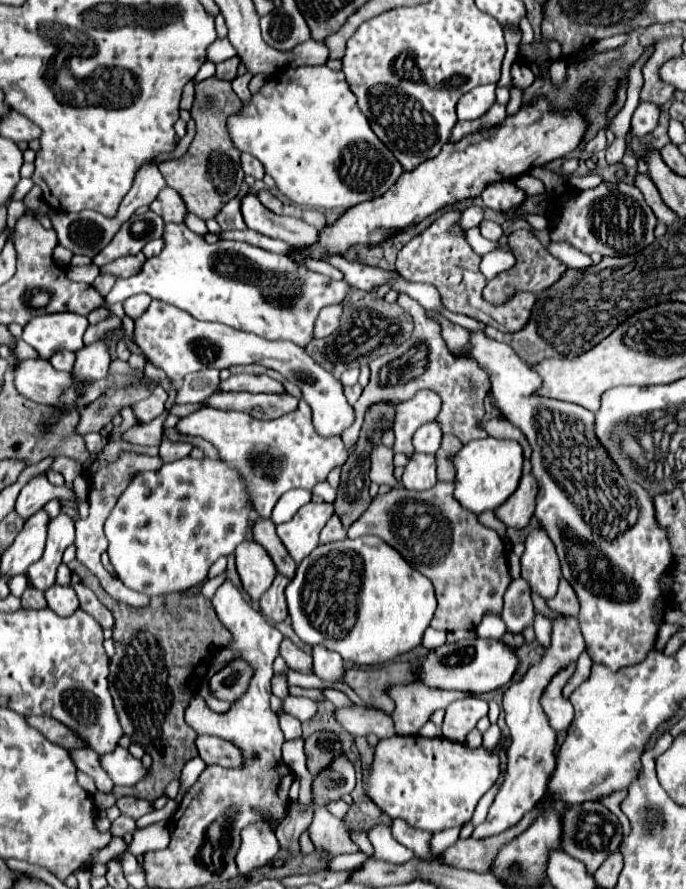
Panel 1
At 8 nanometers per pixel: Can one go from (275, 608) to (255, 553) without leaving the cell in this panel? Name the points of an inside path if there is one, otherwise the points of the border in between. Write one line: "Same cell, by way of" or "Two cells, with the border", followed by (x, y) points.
Two cells, with the border (255, 604), (259, 602), (260, 597), (268, 590), (268, 587), (274, 582), (279, 572)

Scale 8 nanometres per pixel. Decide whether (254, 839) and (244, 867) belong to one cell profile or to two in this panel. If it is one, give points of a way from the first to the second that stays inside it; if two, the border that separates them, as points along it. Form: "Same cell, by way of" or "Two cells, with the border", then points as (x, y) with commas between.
Same cell, by way of (253, 853)

